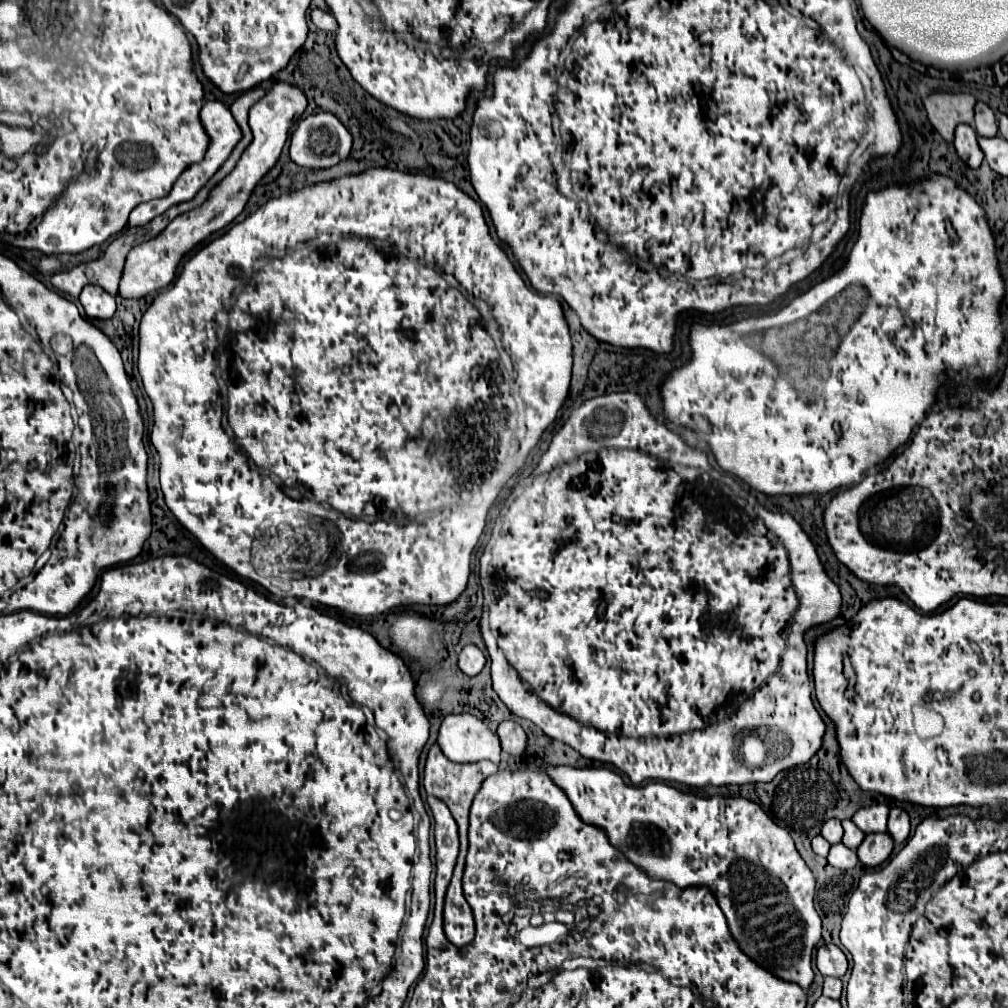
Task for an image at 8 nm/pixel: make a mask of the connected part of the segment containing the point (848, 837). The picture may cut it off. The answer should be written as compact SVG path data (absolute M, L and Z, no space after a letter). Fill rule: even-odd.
M843 820L843 828L845 828L845 836L843 836L841 842L845 842L847 848L855 850L855 848L863 842L865 834L863 834L863 832L861 832L861 830L851 822L851 820Z

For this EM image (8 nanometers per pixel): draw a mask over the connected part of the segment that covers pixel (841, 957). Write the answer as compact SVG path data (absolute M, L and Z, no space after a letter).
M823 944L817 948L817 968L823 976L843 978L847 972L847 958L835 944Z

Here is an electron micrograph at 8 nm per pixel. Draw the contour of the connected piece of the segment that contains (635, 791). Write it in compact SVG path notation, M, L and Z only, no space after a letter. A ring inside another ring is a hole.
M531 764L531 768L545 772L569 796L569 802L581 820L601 828L609 836L609 842L619 848L631 864L645 870L651 880L665 880L681 890L689 886L709 888L727 916L733 940L749 958L785 982L795 982L803 990L811 986L811 950L821 938L821 918L813 904L815 876L799 856L793 838L779 828L761 806L746 798L699 798L665 782L627 786L623 778L609 768L571 768L551 764Z

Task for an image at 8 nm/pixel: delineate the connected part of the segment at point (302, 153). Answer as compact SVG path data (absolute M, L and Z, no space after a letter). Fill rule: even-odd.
M319 112L301 120L295 132L291 134L289 158L301 168L331 168L349 158L351 144L353 138L349 136L349 130L331 112Z

